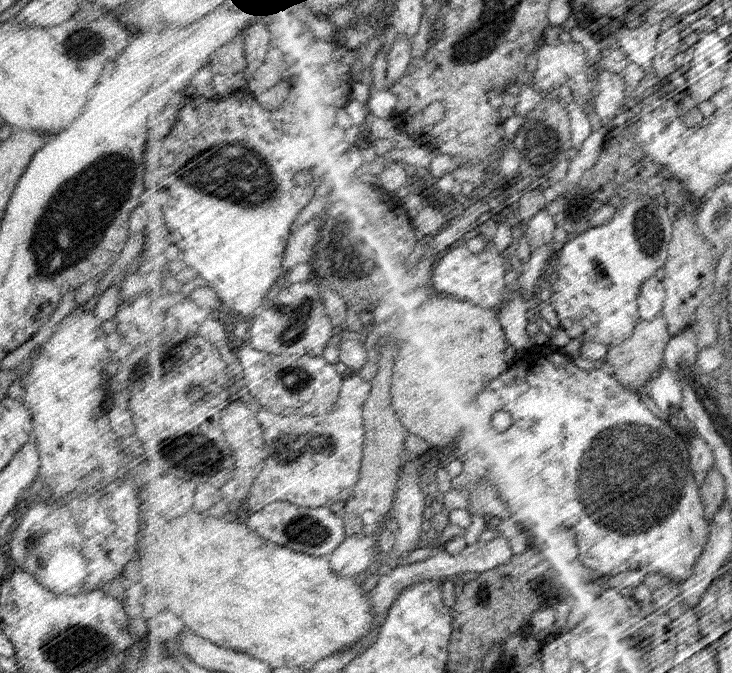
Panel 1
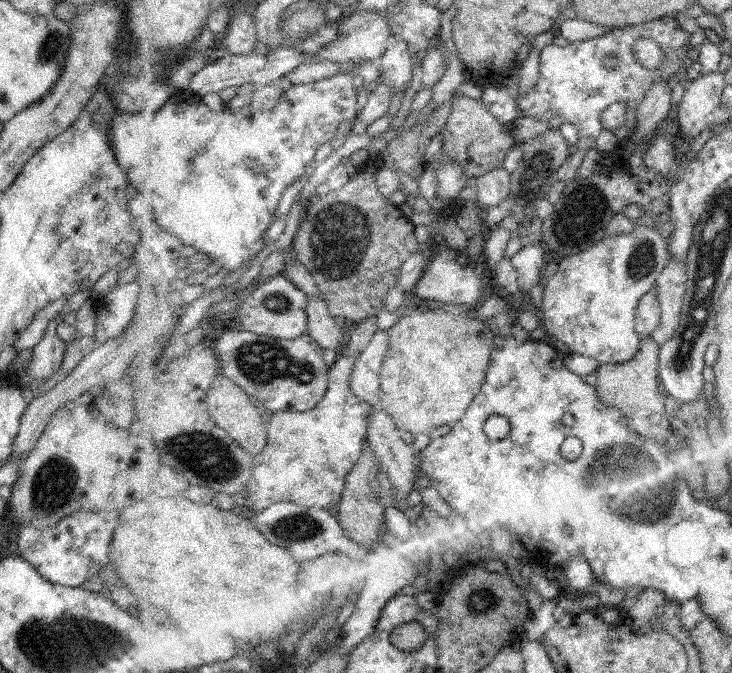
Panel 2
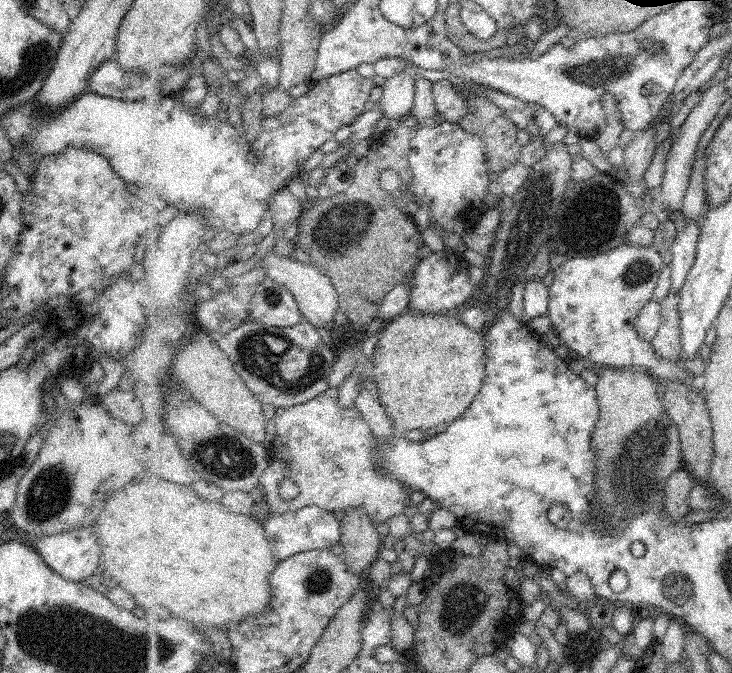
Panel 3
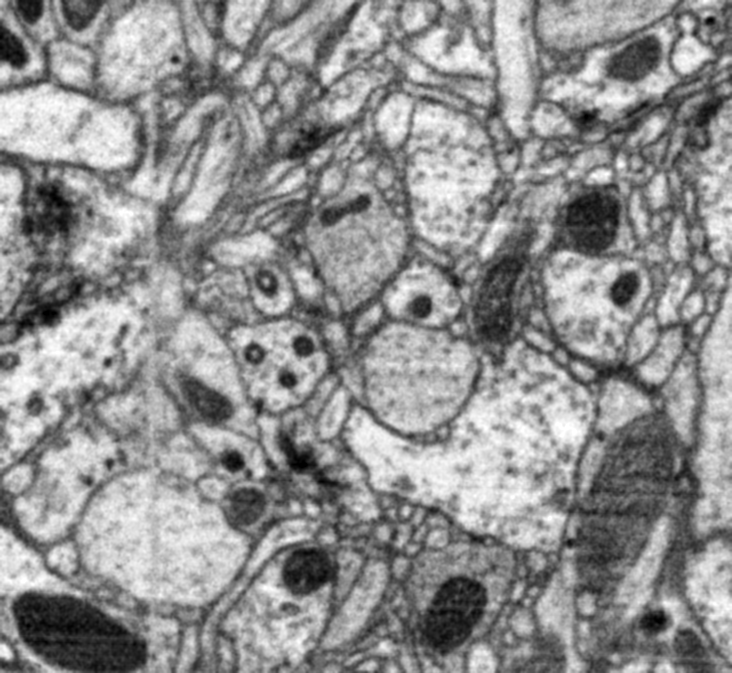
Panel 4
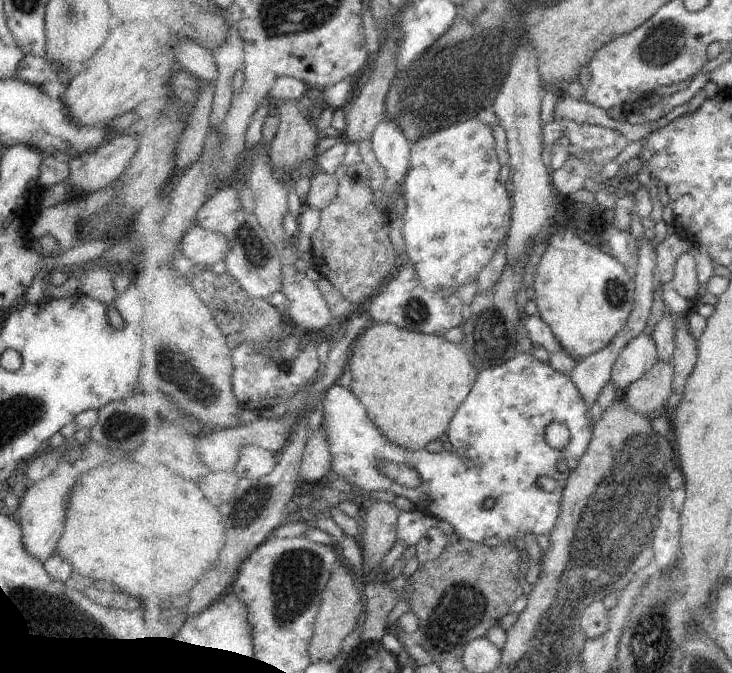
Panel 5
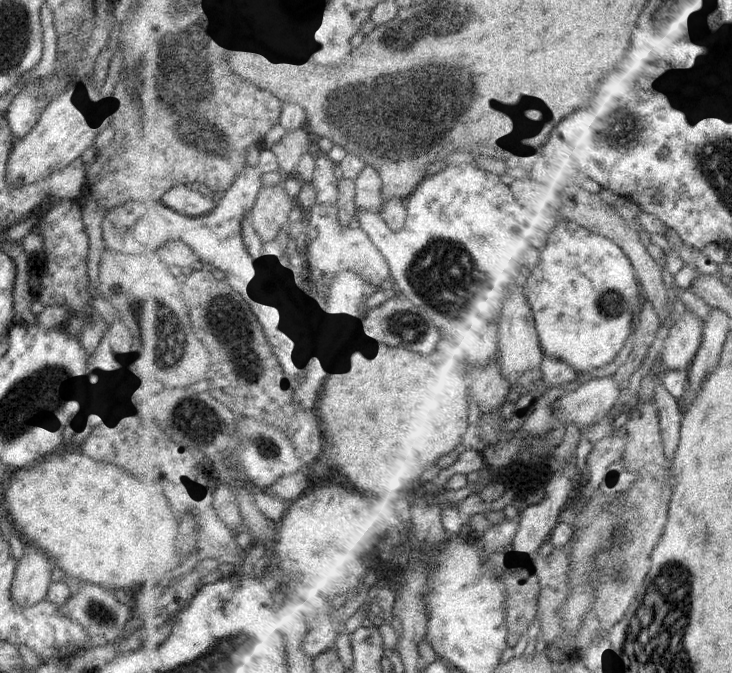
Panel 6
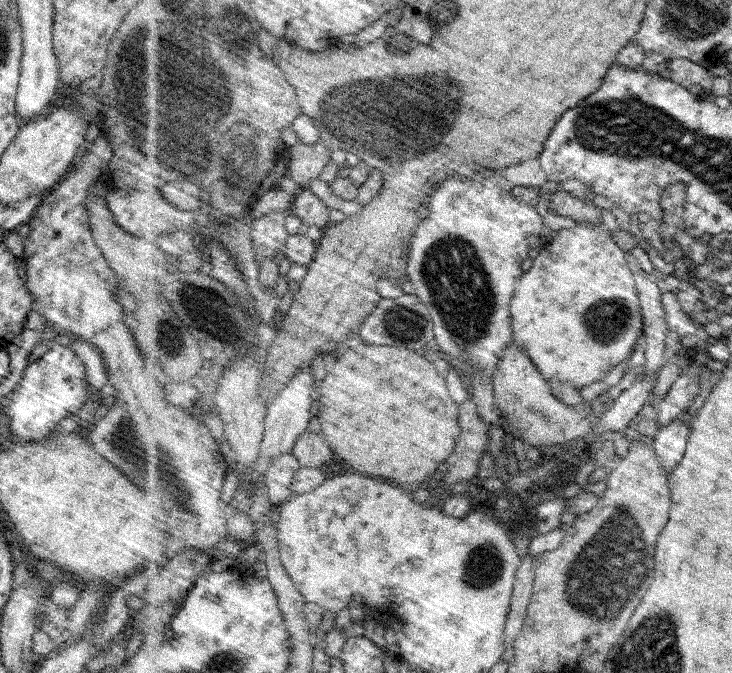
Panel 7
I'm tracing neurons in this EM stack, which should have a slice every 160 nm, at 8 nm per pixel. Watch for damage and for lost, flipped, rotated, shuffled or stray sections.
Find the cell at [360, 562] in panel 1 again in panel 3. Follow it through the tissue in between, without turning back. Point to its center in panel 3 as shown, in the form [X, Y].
[268, 649]

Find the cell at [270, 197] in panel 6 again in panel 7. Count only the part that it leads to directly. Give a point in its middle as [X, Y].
[270, 239]

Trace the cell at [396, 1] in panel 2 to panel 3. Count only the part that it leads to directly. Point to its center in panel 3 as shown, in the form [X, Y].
[570, 83]

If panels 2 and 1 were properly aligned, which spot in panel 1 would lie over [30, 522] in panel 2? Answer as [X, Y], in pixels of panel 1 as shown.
[38, 525]

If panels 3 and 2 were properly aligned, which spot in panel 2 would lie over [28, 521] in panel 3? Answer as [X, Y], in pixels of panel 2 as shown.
[23, 523]

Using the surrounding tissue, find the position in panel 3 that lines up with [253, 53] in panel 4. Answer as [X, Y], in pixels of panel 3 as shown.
[253, 53]

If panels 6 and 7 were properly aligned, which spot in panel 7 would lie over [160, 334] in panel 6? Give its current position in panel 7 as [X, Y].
[163, 329]

